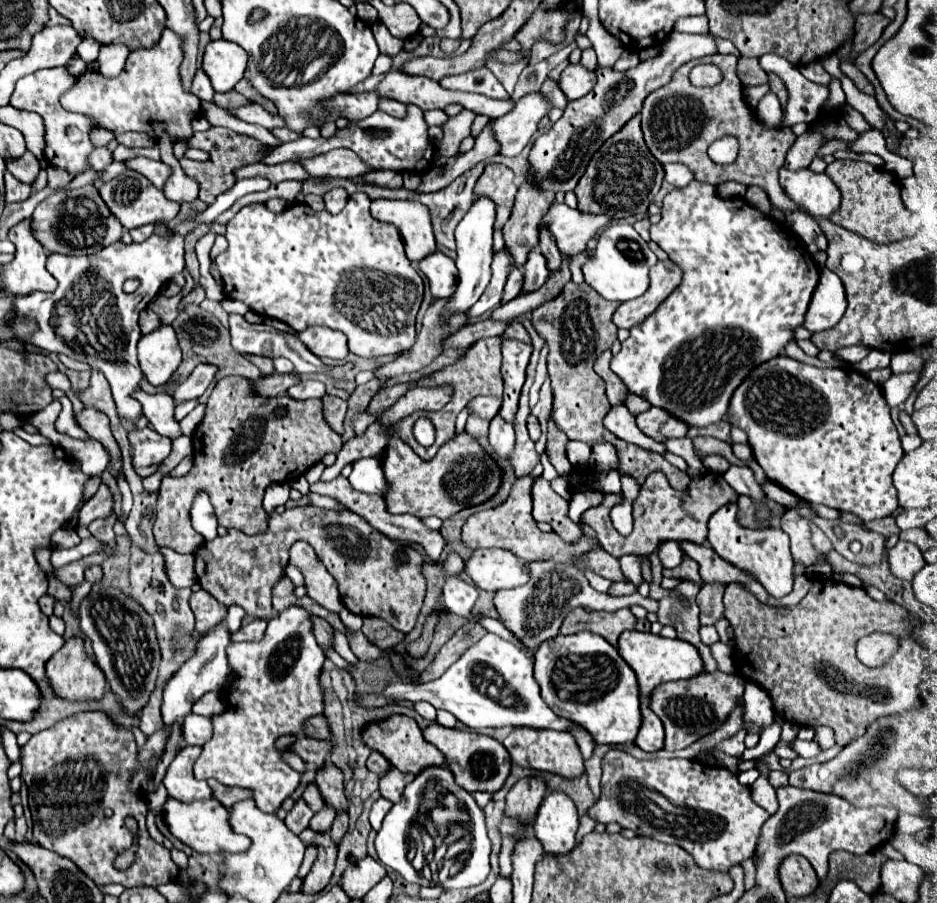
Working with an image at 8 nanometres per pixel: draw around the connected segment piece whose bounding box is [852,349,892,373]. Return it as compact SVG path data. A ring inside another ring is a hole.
M872 349L870 355L868 355L864 361L860 361L860 363L856 363L856 365L852 365L852 367L854 367L856 371L860 371L860 373L868 373L868 371L872 371L872 369L884 369L884 367L890 365L890 357L892 357L892 355L888 355L886 351L876 351L876 349Z

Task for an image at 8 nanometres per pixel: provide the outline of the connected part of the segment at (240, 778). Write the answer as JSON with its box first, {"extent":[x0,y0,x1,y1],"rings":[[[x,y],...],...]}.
{"extent":[194,605,324,813],"rings":[[[300,605],[286,607],[280,615],[268,621],[266,635],[260,643],[232,643],[228,649],[228,663],[234,671],[234,679],[230,683],[230,691],[226,697],[228,711],[212,717],[214,735],[202,747],[204,751],[194,765],[194,775],[196,779],[218,779],[220,783],[230,787],[248,787],[254,791],[252,799],[256,801],[256,805],[266,813],[274,813],[300,783],[300,773],[292,771],[286,763],[282,763],[280,753],[274,747],[274,739],[278,735],[288,733],[298,735],[302,723],[308,717],[320,715],[324,711],[322,689],[318,681],[318,675],[324,665],[324,653],[316,643],[310,613]]]}

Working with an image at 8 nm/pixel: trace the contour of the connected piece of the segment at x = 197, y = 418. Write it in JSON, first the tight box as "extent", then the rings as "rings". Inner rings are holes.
{"extent":[182,405,206,435],"rings":[[[198,405],[194,411],[190,411],[184,419],[182,419],[182,431],[184,435],[192,435],[192,431],[200,425],[200,421],[204,419],[204,411],[206,411],[206,405]]]}

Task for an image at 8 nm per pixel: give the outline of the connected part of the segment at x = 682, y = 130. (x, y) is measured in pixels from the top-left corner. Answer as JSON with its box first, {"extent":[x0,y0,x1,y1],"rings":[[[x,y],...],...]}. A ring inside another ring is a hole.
{"extent":[642,55,798,211],"rings":[[[710,55],[684,63],[672,77],[672,81],[654,93],[650,93],[642,107],[642,133],[650,153],[664,163],[684,163],[694,171],[696,181],[704,183],[724,183],[738,181],[746,187],[756,185],[764,189],[770,197],[770,203],[782,211],[796,211],[798,207],[784,195],[776,171],[784,167],[786,153],[796,141],[796,135],[790,127],[766,129],[756,121],[754,111],[742,99],[742,83],[736,75],[738,57],[734,55]],[[700,63],[712,63],[722,71],[722,81],[714,87],[694,87],[690,83],[690,69]],[[722,137],[736,137],[740,143],[740,151],[734,163],[718,165],[708,157],[710,143]]]}

